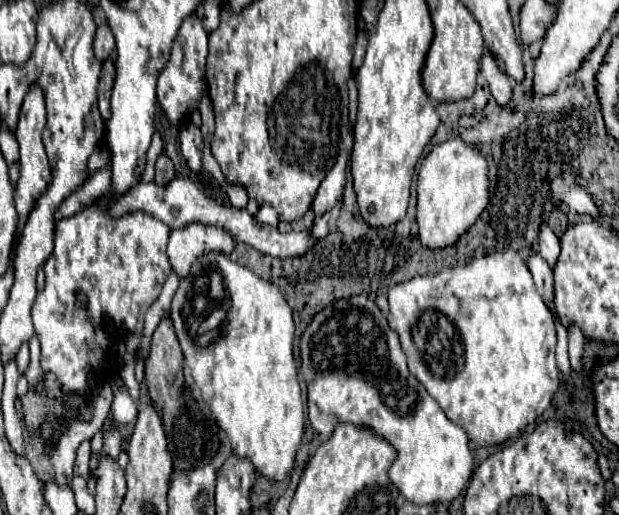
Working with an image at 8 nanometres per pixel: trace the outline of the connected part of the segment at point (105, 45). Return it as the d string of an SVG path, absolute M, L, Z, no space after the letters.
M100 24L98 30L96 30L96 36L94 36L94 44L92 44L94 56L102 62L102 60L106 60L110 56L114 46L116 46L114 44L114 34L110 32L108 24Z

